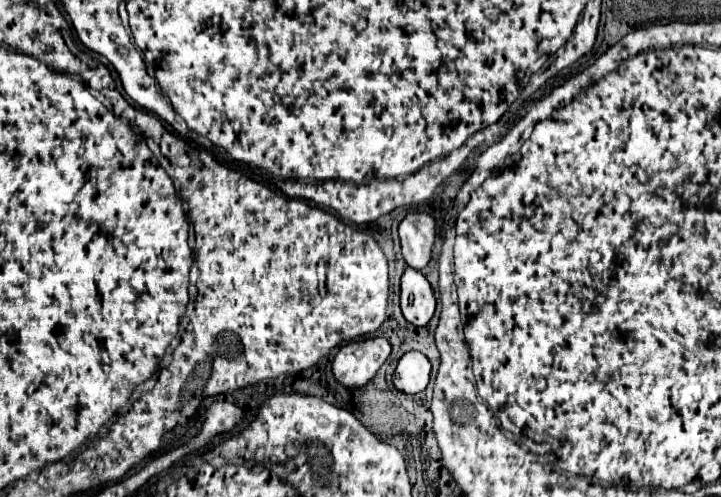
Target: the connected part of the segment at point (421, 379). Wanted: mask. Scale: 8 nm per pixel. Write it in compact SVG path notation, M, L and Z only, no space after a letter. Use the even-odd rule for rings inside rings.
M408 351L400 357L394 371L394 387L402 393L420 393L426 389L430 379L430 361L418 351Z

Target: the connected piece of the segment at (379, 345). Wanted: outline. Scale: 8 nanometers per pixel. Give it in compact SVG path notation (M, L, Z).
M384 337L352 341L340 347L336 353L332 363L334 377L348 389L364 387L388 359L388 355L390 343Z

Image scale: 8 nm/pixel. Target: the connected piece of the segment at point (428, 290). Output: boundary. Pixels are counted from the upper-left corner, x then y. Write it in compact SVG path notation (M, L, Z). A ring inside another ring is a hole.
M408 267L402 275L400 289L400 305L406 321L418 327L428 325L436 307L436 297L428 279L420 271Z

